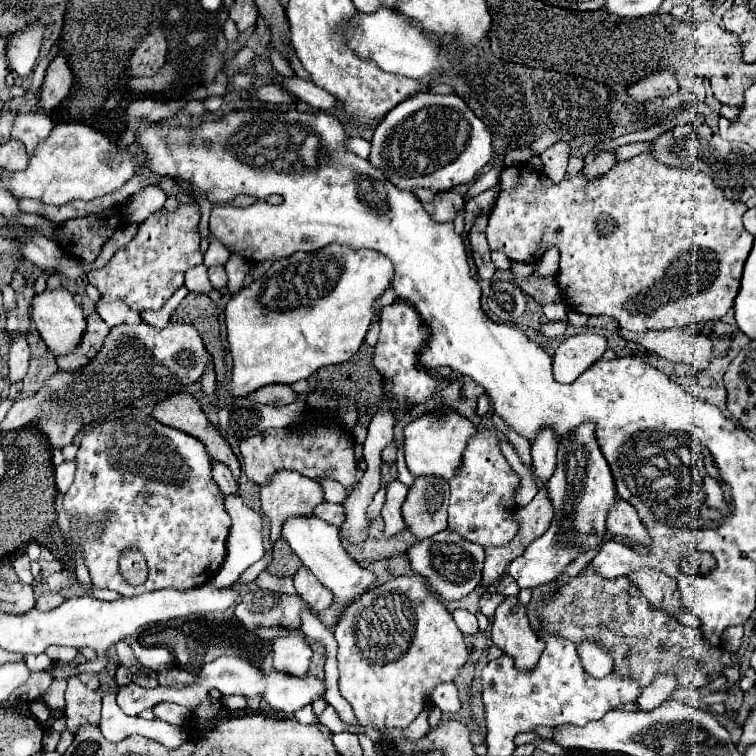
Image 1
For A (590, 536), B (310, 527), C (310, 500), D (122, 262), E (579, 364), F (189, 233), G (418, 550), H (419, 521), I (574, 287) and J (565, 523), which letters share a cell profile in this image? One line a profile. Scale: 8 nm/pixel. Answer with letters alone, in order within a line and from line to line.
A J
B
C
D F
E
G
H
I

